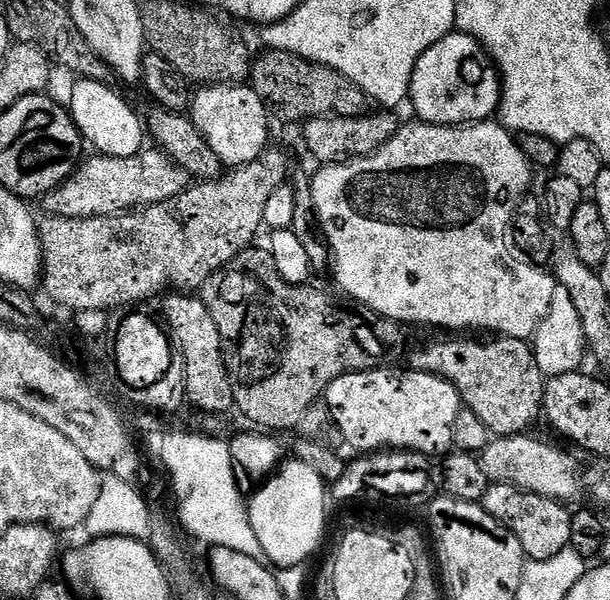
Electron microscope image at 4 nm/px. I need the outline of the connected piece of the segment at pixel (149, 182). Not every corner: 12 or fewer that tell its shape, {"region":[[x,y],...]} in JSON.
{"region":[[160,150],[82,159],[43,198],[59,218],[167,202],[191,178]]}

